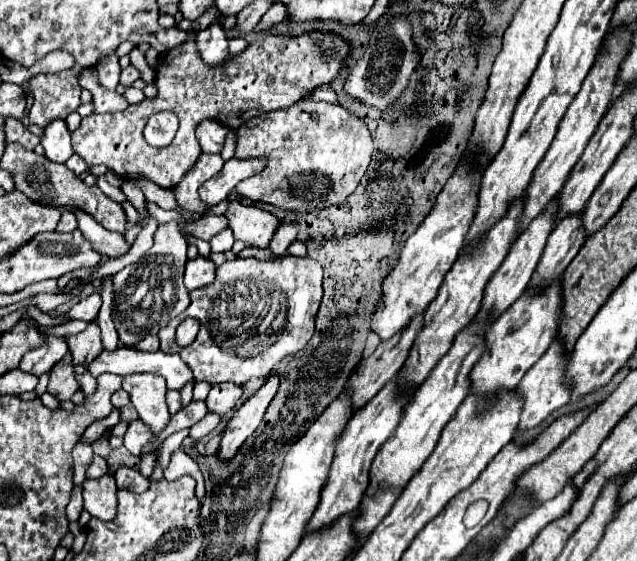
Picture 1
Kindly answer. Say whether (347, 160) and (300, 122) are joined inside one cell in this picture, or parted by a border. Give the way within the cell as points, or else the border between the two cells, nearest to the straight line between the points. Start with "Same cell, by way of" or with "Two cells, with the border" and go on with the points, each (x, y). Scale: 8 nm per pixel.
Same cell, by way of (335, 156)

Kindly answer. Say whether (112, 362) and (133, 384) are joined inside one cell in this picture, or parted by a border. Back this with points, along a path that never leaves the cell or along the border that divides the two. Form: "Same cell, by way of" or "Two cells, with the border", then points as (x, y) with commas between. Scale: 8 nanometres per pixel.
Two cells, with the border (124, 376), (128, 376), (134, 373), (153, 373), (154, 375), (164, 377), (165, 382), (167, 383), (167, 388), (169, 390)

